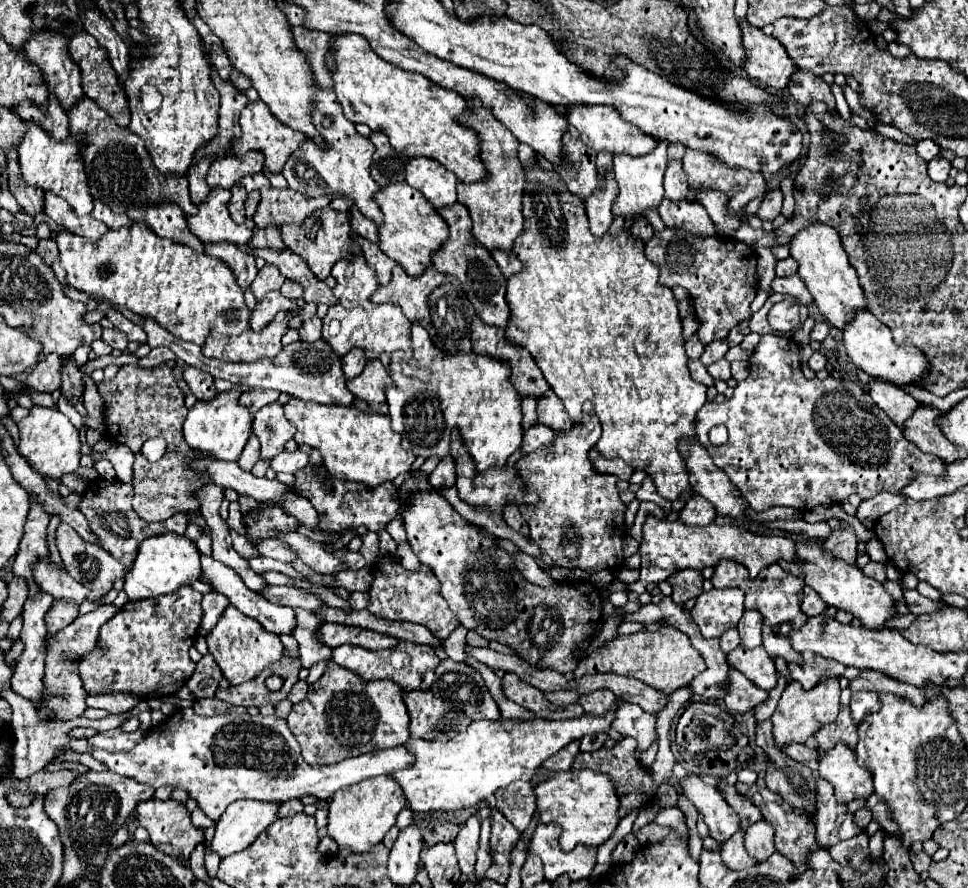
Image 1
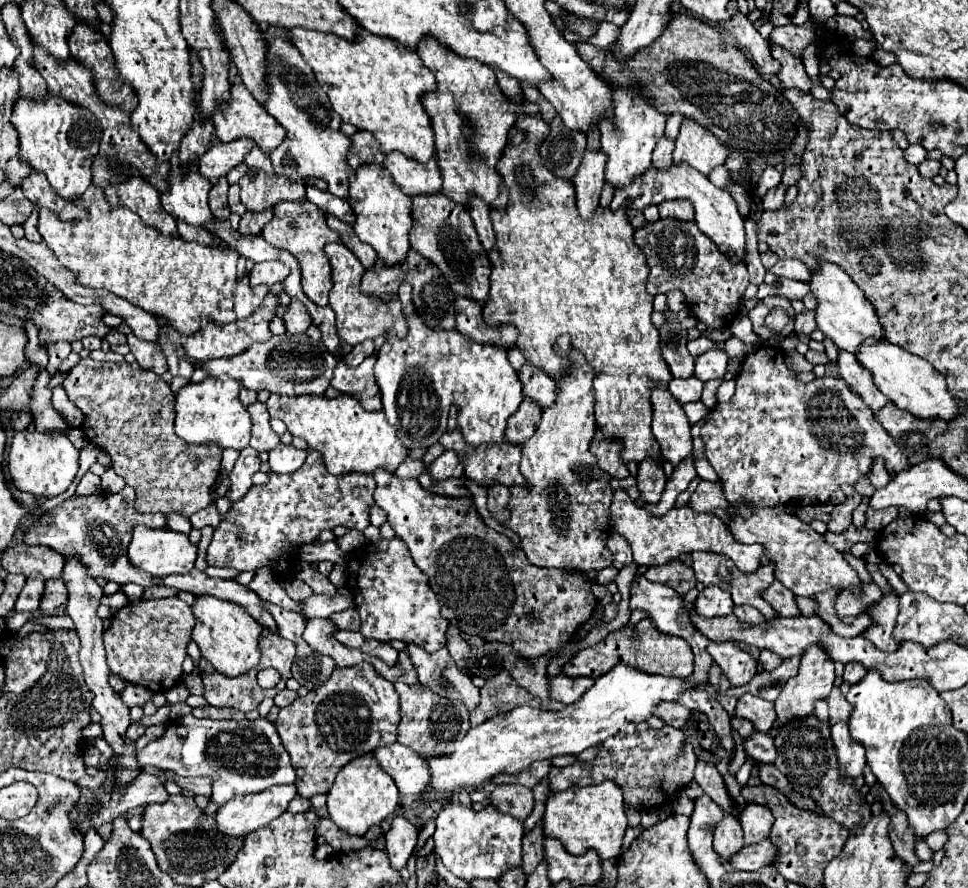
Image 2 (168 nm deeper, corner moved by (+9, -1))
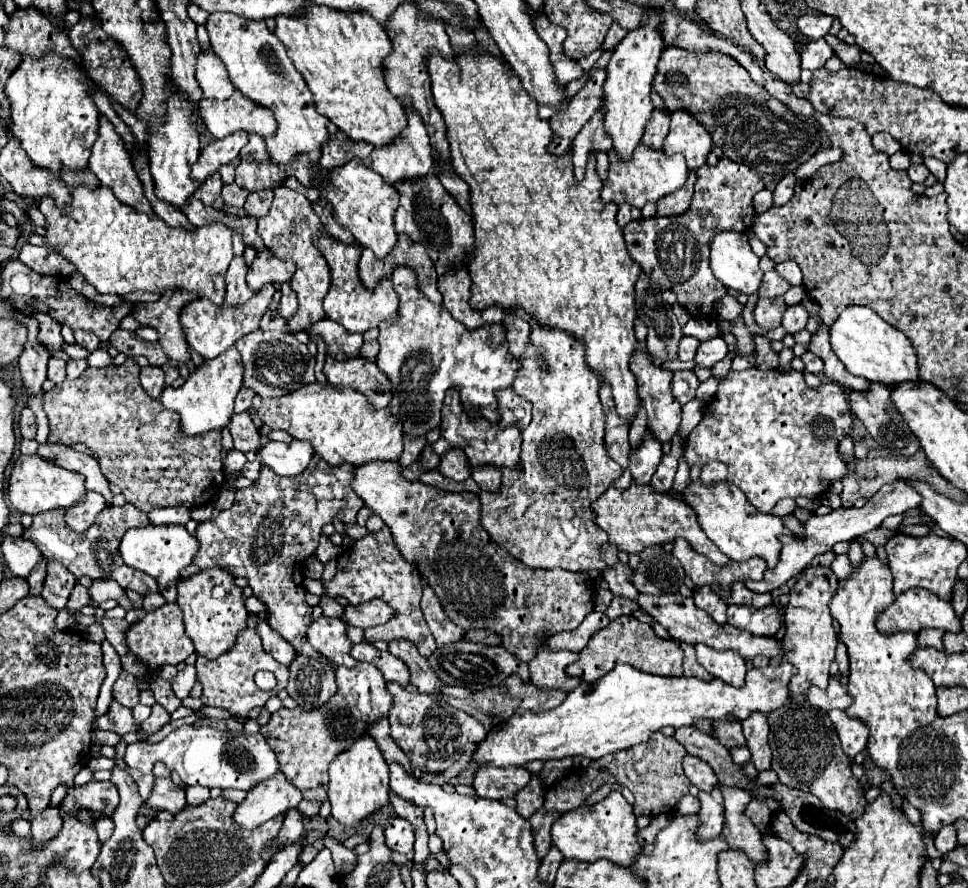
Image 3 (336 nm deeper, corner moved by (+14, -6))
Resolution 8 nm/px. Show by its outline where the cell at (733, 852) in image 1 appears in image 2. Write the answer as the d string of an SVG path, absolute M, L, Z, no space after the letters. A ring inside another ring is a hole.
M763 840L759 844L747 846L743 850L739 850L737 854L733 854L733 858L729 858L729 864L735 870L759 870L765 864L773 864L773 858L777 854L777 848L771 844L771 840Z

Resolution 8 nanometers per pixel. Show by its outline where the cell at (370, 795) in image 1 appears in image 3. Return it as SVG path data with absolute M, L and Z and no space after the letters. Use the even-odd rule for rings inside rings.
M362 735L360 739L356 739L356 743L352 743L348 751L344 751L344 755L338 755L330 767L328 801L332 805L332 817L342 825L352 827L366 819L372 811L388 805L388 777L388 763L384 761L376 741L370 735Z

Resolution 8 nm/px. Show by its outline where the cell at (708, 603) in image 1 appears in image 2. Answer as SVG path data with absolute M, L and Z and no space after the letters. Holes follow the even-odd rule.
M711 584L711 586L705 586L705 590L699 592L693 610L697 612L697 616L703 616L703 618L727 616L727 614L733 612L733 600L731 600L729 592Z

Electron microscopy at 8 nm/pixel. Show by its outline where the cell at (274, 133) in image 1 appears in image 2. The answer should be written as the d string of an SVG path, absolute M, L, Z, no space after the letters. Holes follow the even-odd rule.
M243 84L231 86L231 102L217 108L213 114L213 124L215 124L215 134L221 142L233 142L237 138L251 138L255 144L261 148L263 154L271 154L273 148L277 148L285 140L285 128L265 110L261 108L255 98L245 90Z

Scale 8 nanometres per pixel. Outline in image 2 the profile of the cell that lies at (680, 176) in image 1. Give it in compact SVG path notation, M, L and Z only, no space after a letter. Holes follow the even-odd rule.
M665 136L657 142L657 148L653 150L653 166L655 170L669 170L673 166L673 142Z

